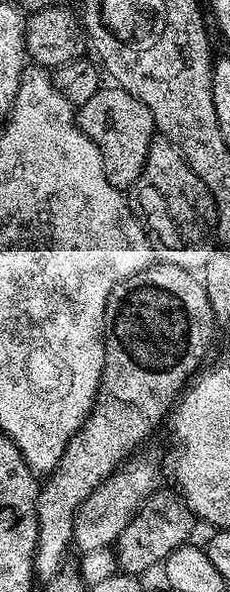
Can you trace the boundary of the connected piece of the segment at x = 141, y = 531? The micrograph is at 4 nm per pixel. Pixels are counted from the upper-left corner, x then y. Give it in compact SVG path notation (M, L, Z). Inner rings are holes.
M173 489L164 490L155 492L147 498L144 505L134 513L134 519L128 524L128 528L124 528L124 532L117 540L117 562L125 573L142 576L145 570L162 564L178 546L191 541L190 533L196 525L194 513L187 508Z

